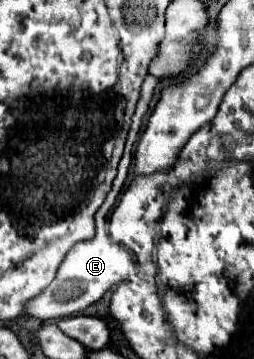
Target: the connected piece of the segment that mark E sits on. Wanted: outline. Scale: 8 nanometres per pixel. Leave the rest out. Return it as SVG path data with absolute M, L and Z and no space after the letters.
M146 76L144 84L142 84L142 92L140 92L140 100L138 100L138 106L136 106L136 112L132 116L132 128L128 132L128 140L126 140L126 148L124 148L124 156L118 164L118 176L114 178L114 184L112 184L112 190L108 192L104 204L98 208L96 212L96 236L92 240L86 240L86 242L80 242L76 244L68 254L66 258L62 260L60 268L58 268L58 274L54 278L54 282L50 286L46 286L46 290L42 290L42 294L38 294L38 298L32 298L30 302L26 302L26 316L32 316L32 318L38 318L38 320L58 320L58 318L68 318L68 316L74 316L78 314L80 310L88 308L90 304L98 302L106 290L110 290L112 286L120 284L122 280L126 280L132 270L136 268L130 252L126 248L122 248L118 242L112 240L110 232L108 232L108 214L124 186L124 180L126 180L126 174L128 174L128 166L132 162L132 152L134 152L134 144L136 144L136 138L138 138L138 132L140 132L140 126L142 126L142 116L146 114L148 110L148 102L152 100L152 94L158 86L158 78L154 76Z

